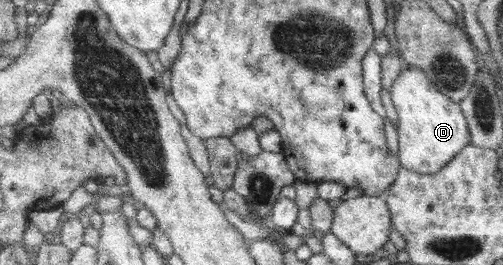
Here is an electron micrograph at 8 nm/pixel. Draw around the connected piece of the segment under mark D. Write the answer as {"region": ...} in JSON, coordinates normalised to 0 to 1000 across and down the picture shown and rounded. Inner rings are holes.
{"region":[[[803,245],[775,328],[773,366],[791,457],[787,600],[803,638],[837,657],[867,653],[932,547],[934,509],[913,400],[863,336],[831,257]]]}

